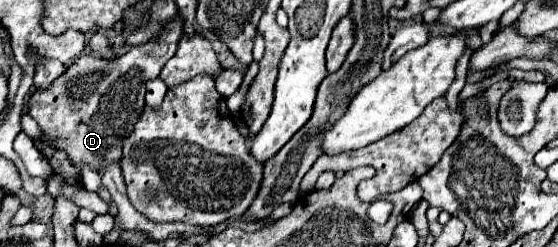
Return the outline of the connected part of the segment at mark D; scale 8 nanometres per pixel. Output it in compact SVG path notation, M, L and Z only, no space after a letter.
M177 17L147 47L133 47L115 59L81 55L49 87L35 89L27 101L27 113L39 123L45 143L61 149L79 173L83 165L99 169L119 163L123 143L145 109L145 83L157 79L163 65L175 55L181 31L183 19Z

